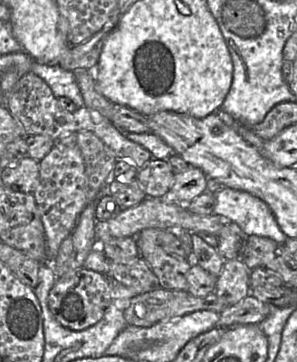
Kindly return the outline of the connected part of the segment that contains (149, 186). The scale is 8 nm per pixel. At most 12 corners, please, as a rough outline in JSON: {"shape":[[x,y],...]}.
{"shape":[[152,158],[137,173],[147,197],[170,197],[167,160]]}

